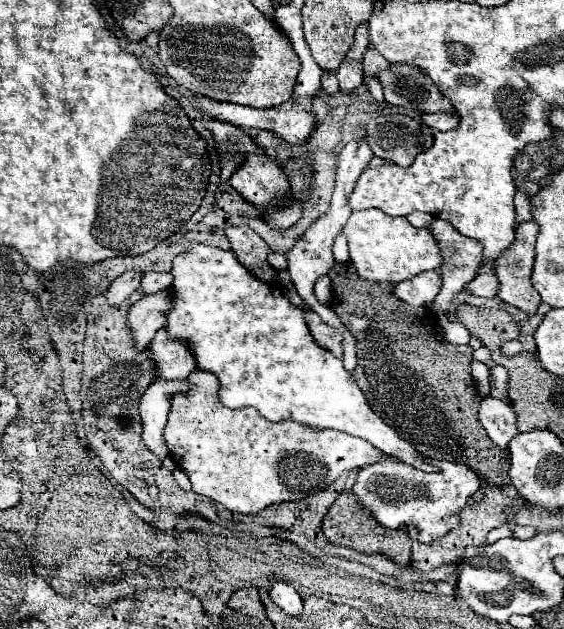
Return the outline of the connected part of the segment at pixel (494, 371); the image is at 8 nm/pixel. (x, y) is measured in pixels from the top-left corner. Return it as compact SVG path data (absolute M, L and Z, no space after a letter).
M497 365L489 369L489 383L491 383L491 391L489 395L495 399L507 399L509 395L509 373L505 367Z

